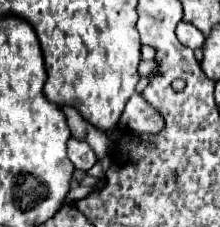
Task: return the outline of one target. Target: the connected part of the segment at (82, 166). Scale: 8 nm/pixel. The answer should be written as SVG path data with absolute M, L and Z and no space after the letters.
M70 136L68 140L68 158L78 170L90 170L96 164L96 154L84 140L76 140Z

